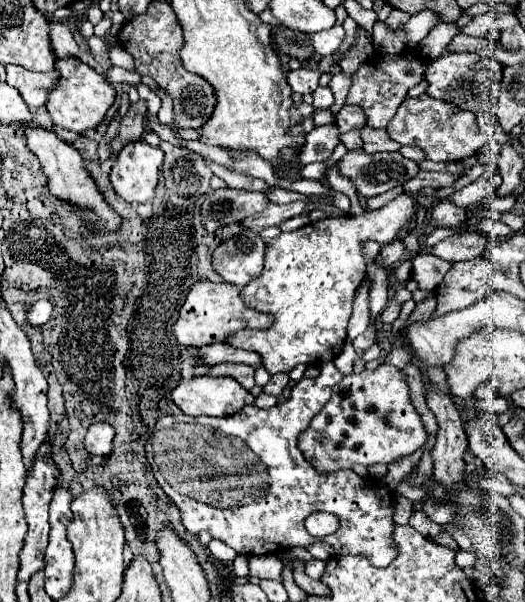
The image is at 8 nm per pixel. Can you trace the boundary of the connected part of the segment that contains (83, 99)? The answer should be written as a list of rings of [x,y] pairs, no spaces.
[[[75,57],[57,59],[55,69],[59,71],[59,83],[49,93],[49,99],[45,103],[45,107],[53,119],[53,125],[73,131],[73,133],[79,133],[79,135],[89,129],[97,129],[103,123],[105,113],[109,111],[109,107],[115,101],[113,85],[107,83],[105,77],[99,75],[95,69],[91,69],[87,63],[83,63]]]

